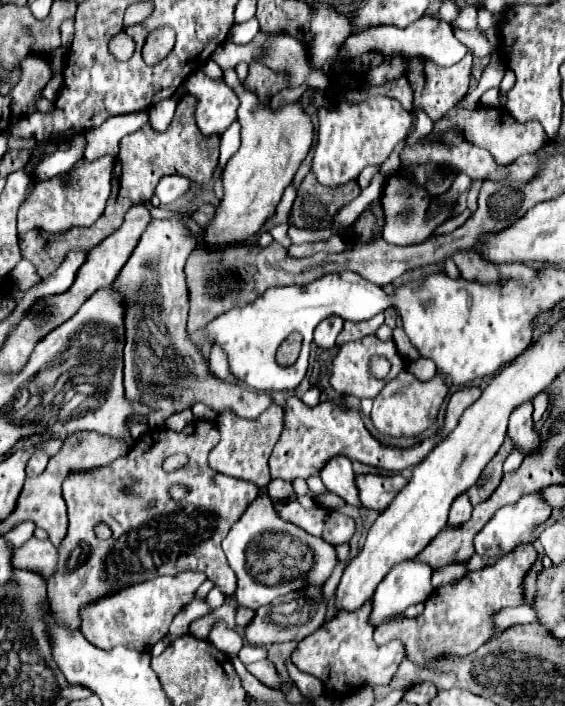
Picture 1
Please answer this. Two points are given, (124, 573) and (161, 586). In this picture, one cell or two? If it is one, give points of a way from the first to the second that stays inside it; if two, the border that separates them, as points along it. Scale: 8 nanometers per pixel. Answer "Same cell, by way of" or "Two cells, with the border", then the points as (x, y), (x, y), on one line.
Two cells, with the border (146, 581), (162, 575), (175, 575), (184, 571), (204, 573), (207, 578)

